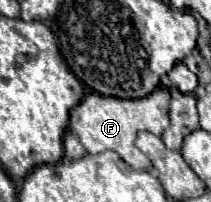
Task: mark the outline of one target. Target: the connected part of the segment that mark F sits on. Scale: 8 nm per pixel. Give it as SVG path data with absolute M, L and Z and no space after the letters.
M155 89L149 97L143 99L117 99L117 97L89 93L71 113L69 127L81 139L87 153L97 155L101 151L119 153L133 169L151 171L153 165L149 157L135 147L135 137L139 131L149 131L153 135L161 135L169 127L169 101L171 95L167 89Z

